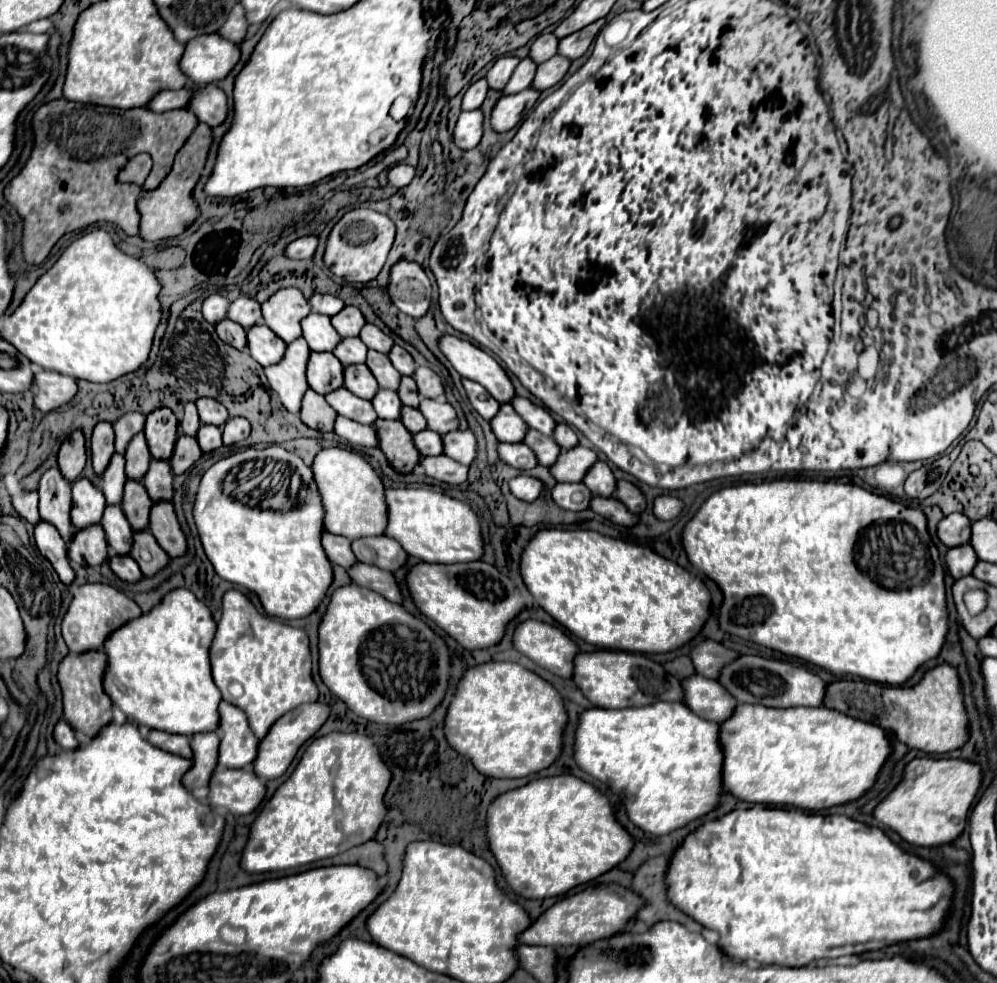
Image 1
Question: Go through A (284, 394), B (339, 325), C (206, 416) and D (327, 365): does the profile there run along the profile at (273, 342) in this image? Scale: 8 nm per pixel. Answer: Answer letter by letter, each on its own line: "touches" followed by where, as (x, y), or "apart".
A: touches (279, 358)
B: apart
C: apart
D: apart

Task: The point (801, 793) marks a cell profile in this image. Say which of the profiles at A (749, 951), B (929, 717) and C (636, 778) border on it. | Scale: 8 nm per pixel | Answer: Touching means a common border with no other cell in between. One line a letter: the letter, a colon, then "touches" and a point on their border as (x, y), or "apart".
A: touches (787, 806)
B: touches (858, 718)
C: touches (722, 759)

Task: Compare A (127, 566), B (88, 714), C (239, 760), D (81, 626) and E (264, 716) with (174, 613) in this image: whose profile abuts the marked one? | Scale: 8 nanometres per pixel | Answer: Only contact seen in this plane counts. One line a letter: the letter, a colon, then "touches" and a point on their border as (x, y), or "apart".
A: apart
B: touches (102, 678)
C: touches (217, 714)
D: touches (118, 627)
E: touches (209, 663)

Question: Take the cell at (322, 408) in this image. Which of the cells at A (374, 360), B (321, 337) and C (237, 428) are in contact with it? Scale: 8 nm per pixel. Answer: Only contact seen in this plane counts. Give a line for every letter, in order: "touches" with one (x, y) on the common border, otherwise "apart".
A: apart
B: apart
C: apart

